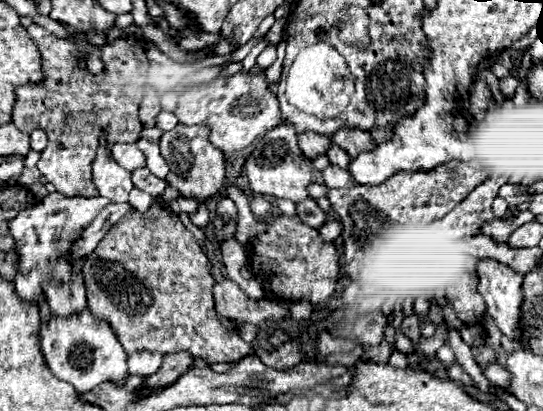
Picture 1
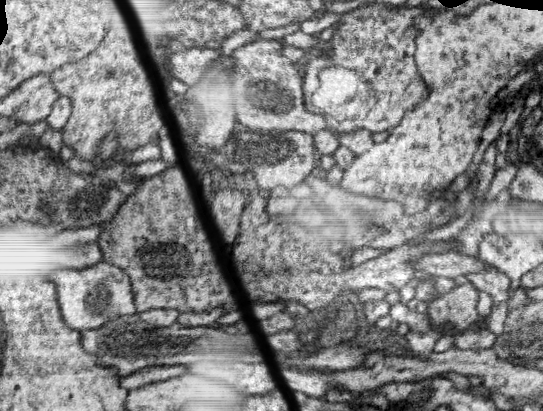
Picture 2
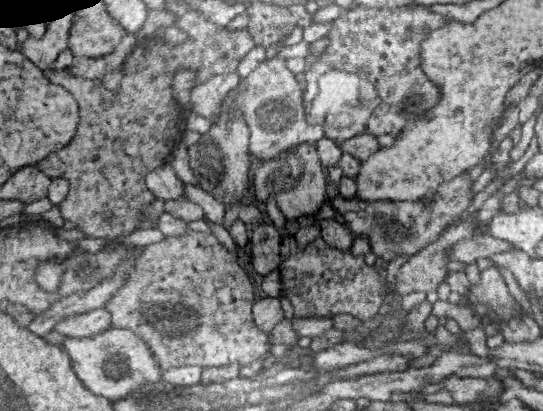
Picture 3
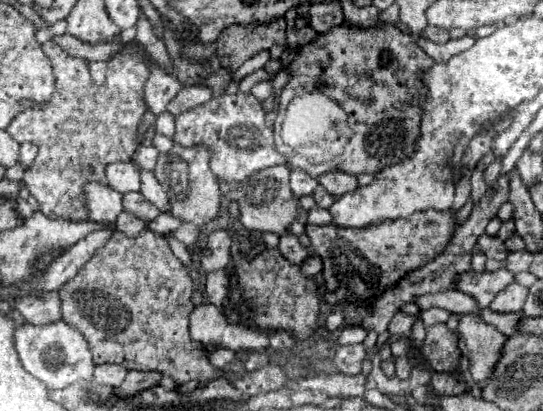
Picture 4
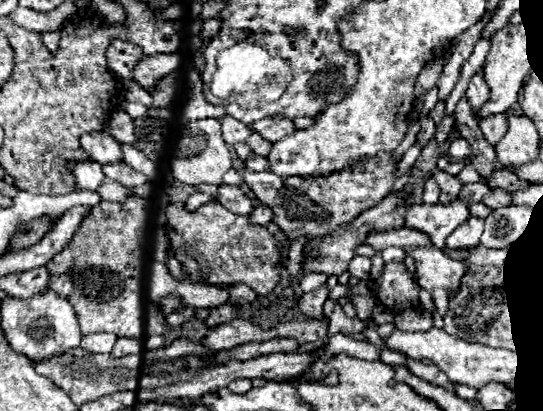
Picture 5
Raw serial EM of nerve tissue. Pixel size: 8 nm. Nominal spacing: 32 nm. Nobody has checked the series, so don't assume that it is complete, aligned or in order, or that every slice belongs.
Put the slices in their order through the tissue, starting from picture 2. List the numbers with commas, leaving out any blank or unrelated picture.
2, 3, 5, 4, 1

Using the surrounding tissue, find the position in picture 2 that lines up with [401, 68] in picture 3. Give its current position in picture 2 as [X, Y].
[398, 63]

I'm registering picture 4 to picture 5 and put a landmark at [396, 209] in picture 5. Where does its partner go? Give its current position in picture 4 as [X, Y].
[441, 271]

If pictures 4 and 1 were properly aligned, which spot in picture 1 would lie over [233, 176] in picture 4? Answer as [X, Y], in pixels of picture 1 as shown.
[238, 143]

